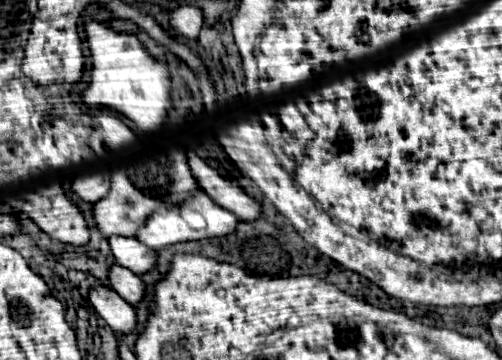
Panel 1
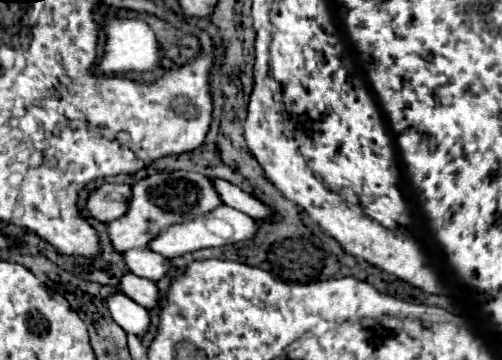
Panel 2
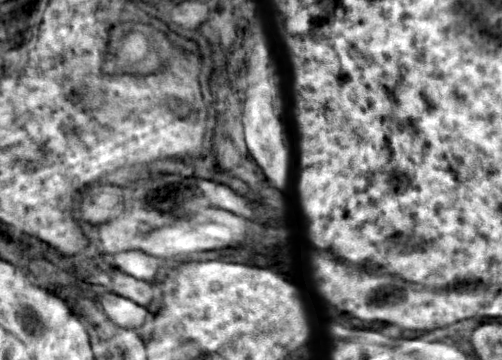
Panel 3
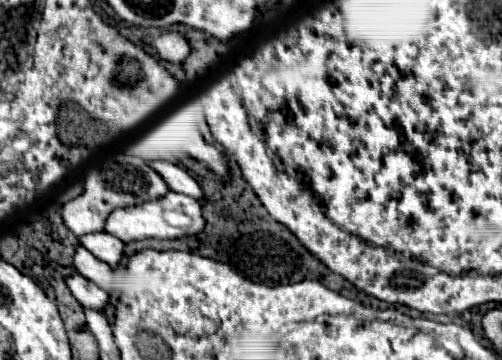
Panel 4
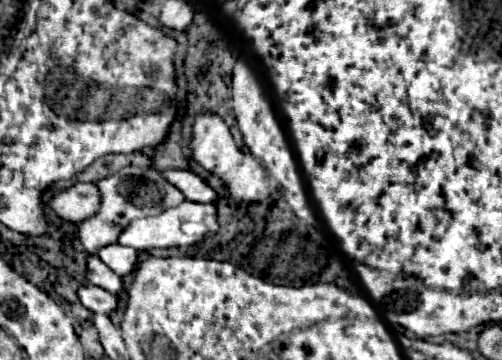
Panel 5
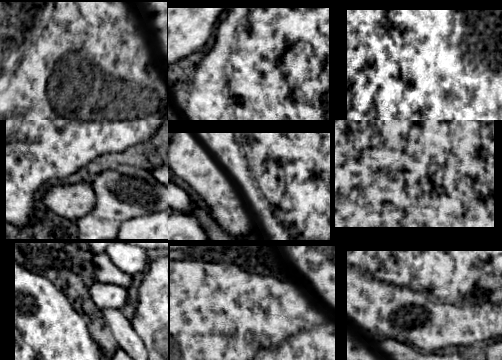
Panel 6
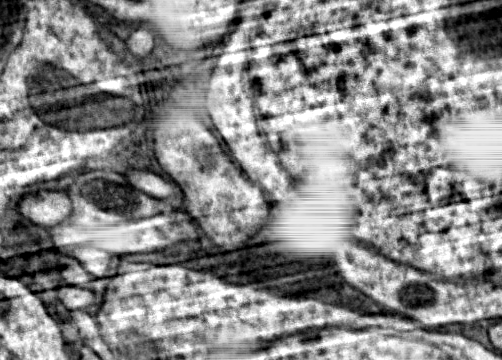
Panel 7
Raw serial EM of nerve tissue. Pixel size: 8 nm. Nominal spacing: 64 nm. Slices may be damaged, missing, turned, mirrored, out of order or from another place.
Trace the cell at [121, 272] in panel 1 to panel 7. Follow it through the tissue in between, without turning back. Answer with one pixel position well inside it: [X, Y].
[72, 273]

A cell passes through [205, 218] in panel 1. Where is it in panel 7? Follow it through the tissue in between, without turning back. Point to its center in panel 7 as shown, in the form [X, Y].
[153, 233]

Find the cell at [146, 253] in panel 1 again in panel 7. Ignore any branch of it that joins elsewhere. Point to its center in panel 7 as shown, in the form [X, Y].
[91, 259]

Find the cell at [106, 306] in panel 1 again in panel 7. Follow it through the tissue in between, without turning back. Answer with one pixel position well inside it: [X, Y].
[73, 299]

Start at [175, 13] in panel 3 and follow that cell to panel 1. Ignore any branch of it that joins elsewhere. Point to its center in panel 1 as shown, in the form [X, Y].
[187, 21]

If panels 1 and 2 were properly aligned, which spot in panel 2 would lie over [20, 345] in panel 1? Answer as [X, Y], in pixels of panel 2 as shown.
[40, 359]

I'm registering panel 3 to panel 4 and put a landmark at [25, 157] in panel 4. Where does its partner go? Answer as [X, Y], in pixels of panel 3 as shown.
[28, 130]

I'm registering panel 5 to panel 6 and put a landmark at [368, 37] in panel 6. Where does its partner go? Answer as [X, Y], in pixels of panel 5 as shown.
[346, 35]

